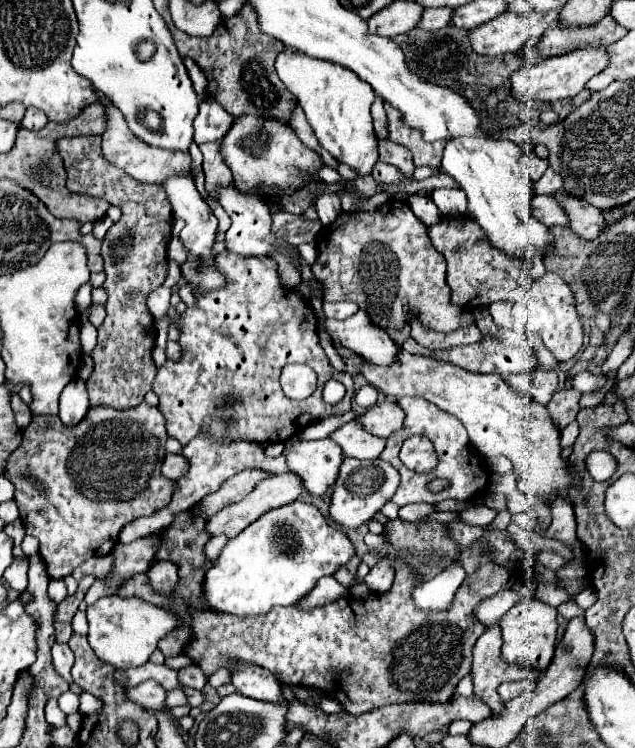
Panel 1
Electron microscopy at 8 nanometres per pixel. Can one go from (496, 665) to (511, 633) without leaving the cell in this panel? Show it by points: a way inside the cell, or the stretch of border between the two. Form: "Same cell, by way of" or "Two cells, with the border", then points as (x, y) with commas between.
Two cells, with the border (499, 625), (501, 630), (501, 637), (503, 640), (503, 657), (506, 659), (506, 662), (523, 667), (539, 668), (545, 671)

